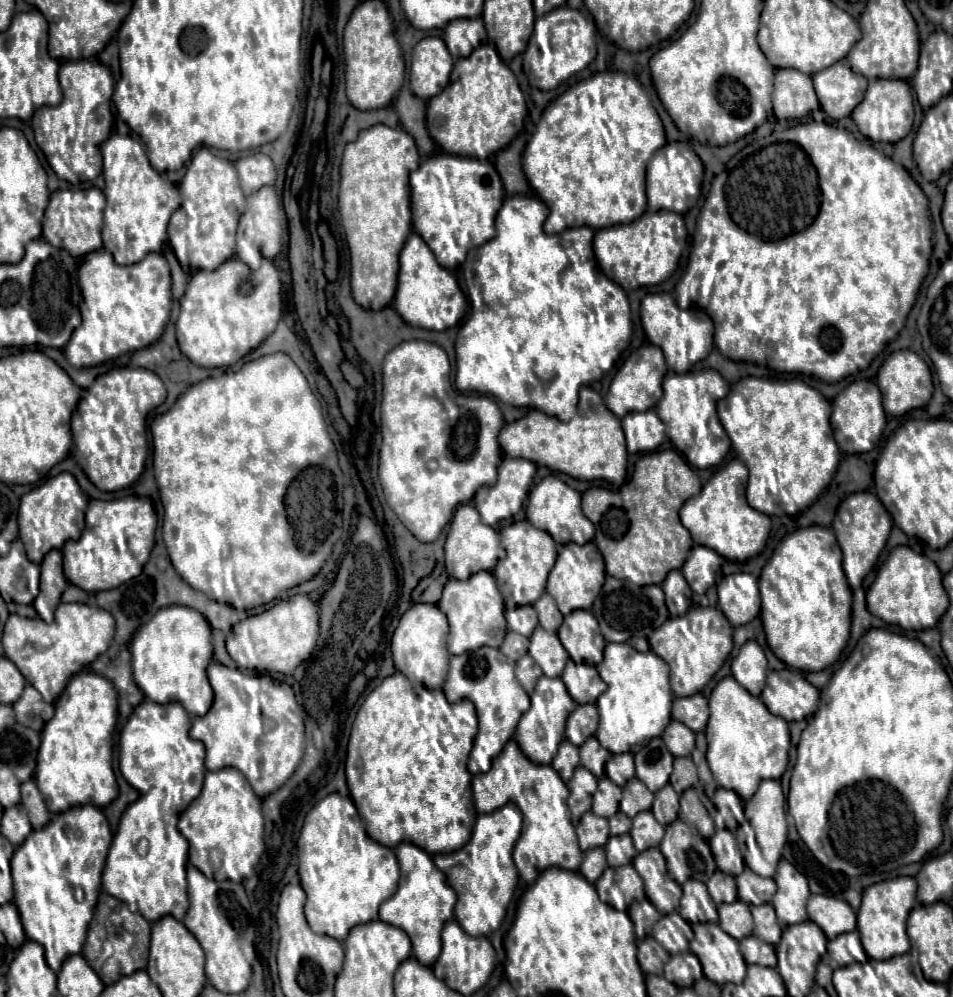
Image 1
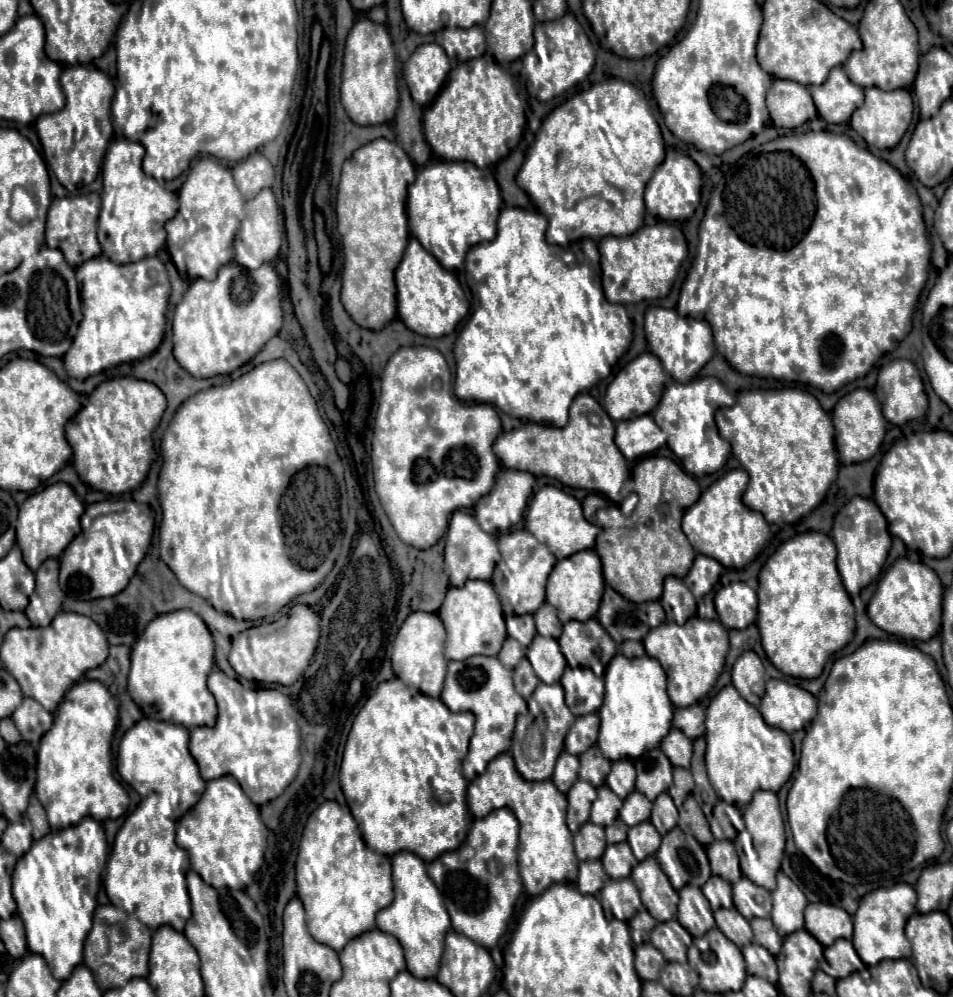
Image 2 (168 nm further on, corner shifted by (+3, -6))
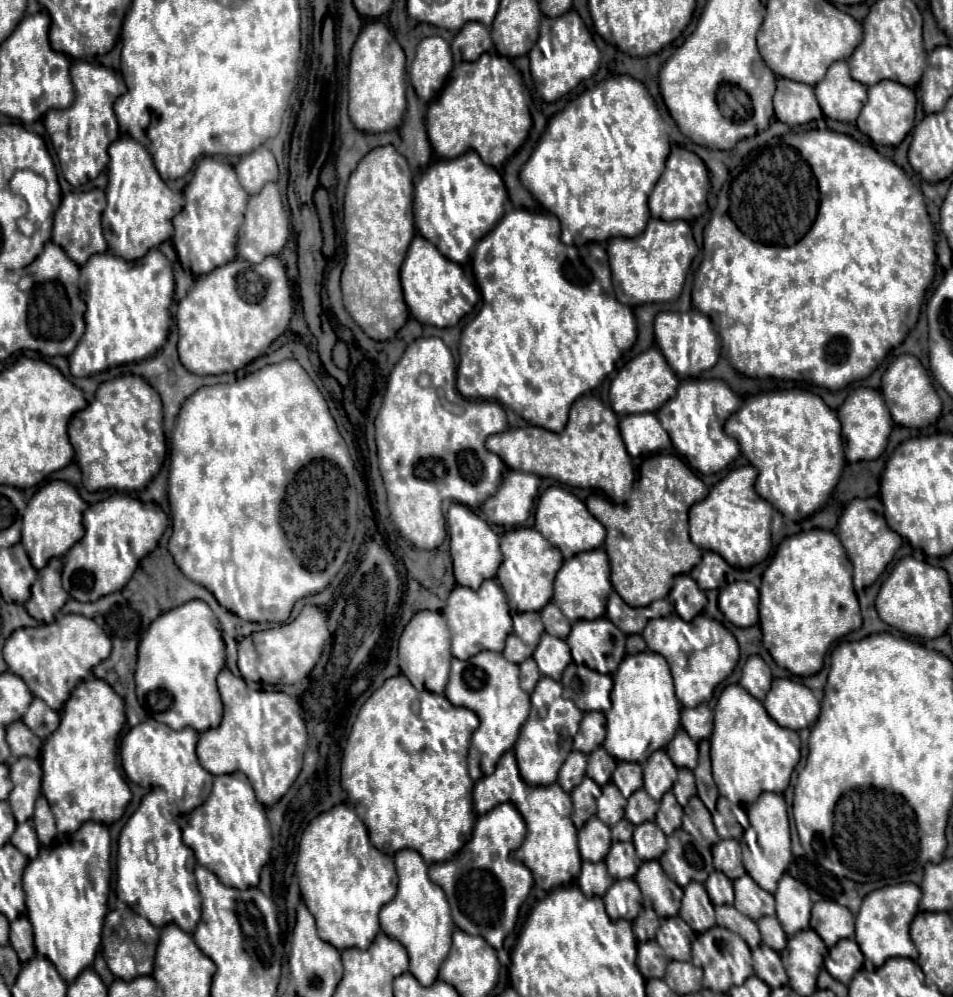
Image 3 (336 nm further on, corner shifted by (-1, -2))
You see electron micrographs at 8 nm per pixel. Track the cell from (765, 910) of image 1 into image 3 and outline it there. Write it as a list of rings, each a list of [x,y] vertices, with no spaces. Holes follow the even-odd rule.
[[[766,915],[766,917],[760,917],[756,923],[758,923],[758,929],[760,929],[762,941],[768,947],[772,947],[774,951],[782,951],[786,947],[786,935],[784,935],[776,917]]]

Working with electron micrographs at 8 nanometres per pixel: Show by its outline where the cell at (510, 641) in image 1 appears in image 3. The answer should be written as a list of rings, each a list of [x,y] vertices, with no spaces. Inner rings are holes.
[[[512,633],[512,635],[508,635],[508,639],[506,639],[504,657],[506,657],[508,661],[512,661],[512,663],[518,665],[518,663],[522,663],[524,659],[532,657],[532,649],[530,649],[526,643],[522,643],[520,637],[516,637],[516,635]]]

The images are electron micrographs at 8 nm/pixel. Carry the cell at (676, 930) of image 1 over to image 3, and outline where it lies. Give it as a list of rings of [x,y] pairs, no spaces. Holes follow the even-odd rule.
[[[671,917],[664,919],[660,929],[656,931],[656,941],[660,943],[664,955],[668,955],[668,959],[676,959],[676,961],[690,961],[692,959],[692,947],[690,945],[696,938],[696,933],[679,917]]]

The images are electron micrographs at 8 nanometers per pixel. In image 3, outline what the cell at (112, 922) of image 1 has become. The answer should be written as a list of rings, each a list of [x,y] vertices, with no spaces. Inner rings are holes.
[[[118,905],[116,909],[108,911],[102,929],[102,957],[114,977],[130,981],[140,975],[152,975],[156,943],[158,943],[158,929],[152,927],[152,923],[148,923],[144,917],[136,915],[130,907]]]

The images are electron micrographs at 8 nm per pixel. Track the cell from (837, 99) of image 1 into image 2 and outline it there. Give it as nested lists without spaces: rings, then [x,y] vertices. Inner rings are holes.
[[[834,67],[822,85],[812,85],[812,99],[828,123],[848,123],[852,111],[864,103],[864,89],[852,83],[842,67]]]

